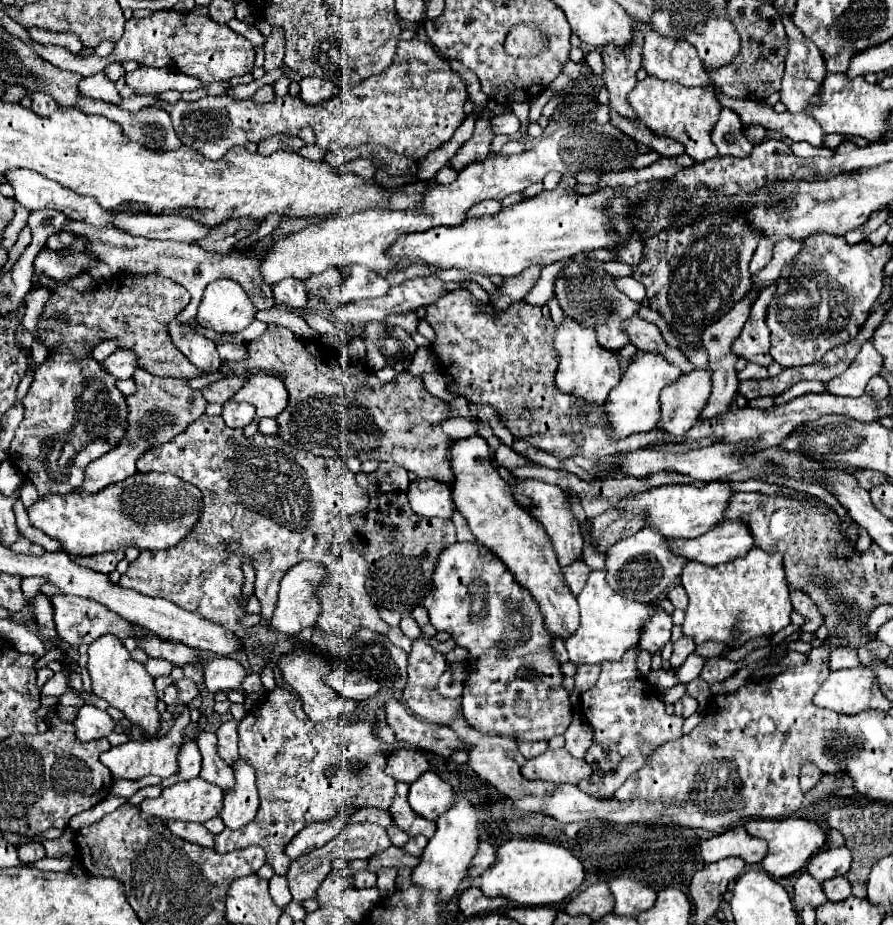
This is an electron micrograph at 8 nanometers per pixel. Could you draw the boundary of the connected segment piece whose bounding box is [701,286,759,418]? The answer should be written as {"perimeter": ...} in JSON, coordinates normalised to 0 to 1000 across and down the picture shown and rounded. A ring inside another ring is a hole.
{"perimeter":[[[845,309],[830,326],[825,326],[825,331],[823,331],[816,339],[812,339],[812,344],[807,344],[805,348],[792,352],[789,359],[787,359],[787,363],[785,363],[787,374],[789,374],[792,381],[794,381],[794,396],[798,398],[798,422],[796,422],[796,428],[794,428],[794,432],[792,432],[789,443],[785,445],[785,452],[798,452],[798,450],[803,450],[803,448],[810,448],[810,445],[819,439],[819,435],[821,435],[821,430],[823,430],[823,426],[825,426],[828,409],[825,409],[825,402],[823,402],[823,394],[825,394],[828,385],[821,383],[819,372],[821,372],[823,365],[830,361],[830,357],[832,357],[832,352],[834,352],[834,348],[837,348],[837,344],[839,344],[839,335],[841,335],[843,326],[848,324],[848,320],[850,320],[850,314],[848,314],[848,309]]]}

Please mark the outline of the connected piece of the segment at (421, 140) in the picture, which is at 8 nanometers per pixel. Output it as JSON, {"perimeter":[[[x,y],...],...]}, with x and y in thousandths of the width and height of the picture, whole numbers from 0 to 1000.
{"perimeter":[[[462,41],[458,45],[447,43],[438,71],[424,82],[415,82],[402,93],[384,95],[377,104],[357,112],[344,112],[326,102],[299,112],[286,112],[281,106],[263,108],[256,102],[247,102],[230,104],[221,110],[176,110],[176,115],[191,125],[205,158],[234,173],[247,173],[256,160],[274,158],[279,151],[290,156],[312,145],[335,147],[337,138],[348,136],[355,158],[364,162],[415,156],[431,158],[447,169],[469,175],[501,154],[521,130],[518,112],[523,104],[523,91],[516,86],[516,80],[510,78],[483,48]]]}

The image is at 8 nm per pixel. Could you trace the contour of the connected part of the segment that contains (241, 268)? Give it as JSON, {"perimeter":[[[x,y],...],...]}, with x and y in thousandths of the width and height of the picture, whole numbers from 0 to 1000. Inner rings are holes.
{"perimeter":[[[118,249],[109,255],[97,255],[97,257],[102,259],[102,266],[97,268],[97,272],[106,275],[109,281],[118,283],[127,292],[127,296],[167,296],[167,294],[171,294],[171,296],[187,298],[187,301],[200,305],[203,309],[207,309],[214,318],[214,324],[198,341],[198,345],[203,348],[218,344],[230,309],[243,301],[263,301],[263,305],[268,305],[272,309],[272,314],[279,318],[279,322],[288,335],[301,335],[308,331],[306,314],[295,303],[295,296],[292,296],[292,281],[301,272],[301,266],[295,266],[290,262],[281,264],[274,270],[261,268],[254,275],[245,275],[245,272],[232,272],[221,264],[191,262],[191,259],[167,259],[167,257],[158,257],[158,255],[147,255],[138,249]]]}

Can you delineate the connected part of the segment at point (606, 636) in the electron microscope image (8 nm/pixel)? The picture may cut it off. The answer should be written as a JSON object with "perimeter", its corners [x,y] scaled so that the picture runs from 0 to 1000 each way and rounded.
{"perimeter":[[[680,614],[662,616],[653,640],[646,644],[651,657],[651,675],[644,685],[633,692],[637,714],[642,718],[673,718],[677,714],[691,714],[700,703],[713,698],[718,672],[727,668],[727,655],[700,649],[680,631]]]}

